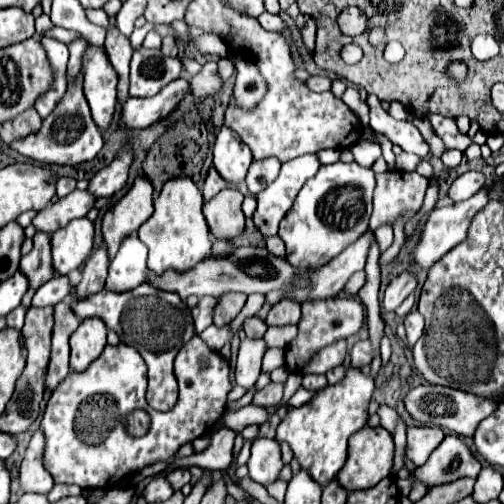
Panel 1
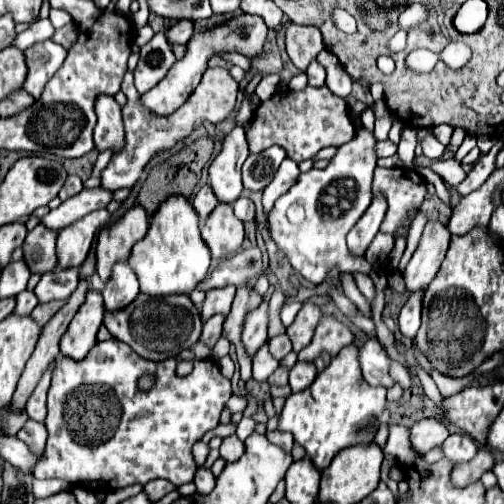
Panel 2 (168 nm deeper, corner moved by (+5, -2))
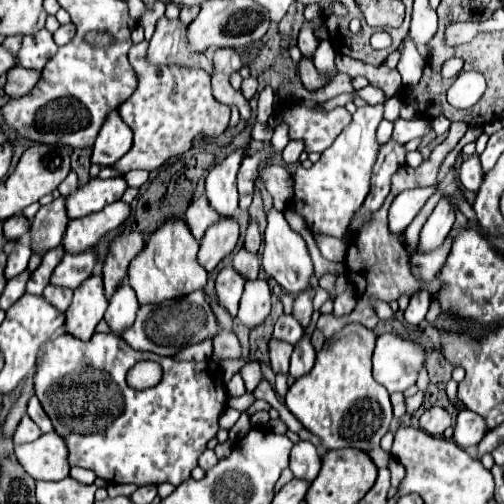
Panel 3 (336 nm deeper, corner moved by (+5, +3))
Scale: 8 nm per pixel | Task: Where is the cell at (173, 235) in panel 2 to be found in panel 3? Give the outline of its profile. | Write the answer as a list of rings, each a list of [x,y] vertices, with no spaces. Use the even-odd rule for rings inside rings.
[[[181,218],[175,222],[165,222],[155,234],[151,234],[139,258],[131,262],[127,278],[129,286],[139,298],[139,304],[161,304],[163,300],[187,296],[195,290],[201,290],[207,282],[207,272],[203,272],[203,266],[197,262],[197,250],[199,242],[191,238],[191,230],[187,230],[187,224]]]

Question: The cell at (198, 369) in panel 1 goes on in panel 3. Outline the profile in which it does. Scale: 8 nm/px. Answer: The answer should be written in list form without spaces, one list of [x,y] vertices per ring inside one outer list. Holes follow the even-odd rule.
[[[59,334],[57,338],[45,342],[41,346],[41,352],[37,356],[37,366],[35,366],[35,396],[39,398],[43,410],[47,412],[47,416],[51,418],[53,426],[55,426],[55,432],[61,434],[67,442],[67,448],[69,448],[69,464],[71,466],[81,466],[81,468],[89,468],[93,470],[99,478],[111,482],[111,484],[137,484],[137,486],[145,486],[145,484],[161,484],[161,482],[169,482],[173,486],[179,486],[181,482],[189,480],[191,478],[191,470],[197,466],[197,458],[199,454],[203,454],[203,450],[207,448],[207,442],[211,438],[215,438],[217,430],[219,430],[219,416],[223,414],[225,406],[227,406],[227,392],[225,392],[225,386],[223,386],[223,374],[221,374],[221,368],[211,362],[211,360],[203,360],[203,362],[177,362],[173,358],[165,358],[165,356],[159,356],[159,354],[153,354],[153,352],[139,352],[139,350],[133,350],[131,346],[127,346],[127,342],[123,338],[119,338],[117,334],[93,334],[91,340],[83,342],[71,334]],[[139,360],[155,360],[161,364],[163,368],[163,378],[157,386],[153,388],[147,388],[147,390],[133,390],[129,388],[127,384],[127,372],[139,362]]]

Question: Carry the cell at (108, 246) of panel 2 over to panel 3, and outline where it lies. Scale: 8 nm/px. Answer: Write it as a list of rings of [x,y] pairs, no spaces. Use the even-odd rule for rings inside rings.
[[[123,232],[121,236],[115,238],[115,242],[111,244],[109,256],[105,258],[105,266],[103,266],[107,300],[113,296],[117,286],[127,276],[127,268],[129,268],[131,260],[143,250],[143,246],[145,246],[145,242],[139,232]]]

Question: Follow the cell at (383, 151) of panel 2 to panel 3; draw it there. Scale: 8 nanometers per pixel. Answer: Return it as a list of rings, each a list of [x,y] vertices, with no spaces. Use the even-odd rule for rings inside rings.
[[[397,118],[393,124],[395,124],[393,140],[403,142],[403,144],[407,144],[409,140],[413,140],[417,136],[425,136],[431,130],[431,126],[427,122],[423,122],[421,118],[419,120],[403,120],[403,118]]]

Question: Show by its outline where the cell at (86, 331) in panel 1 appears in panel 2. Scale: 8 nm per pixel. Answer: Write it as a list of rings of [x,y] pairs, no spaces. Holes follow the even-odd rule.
[[[89,291],[87,301],[75,313],[67,333],[61,339],[61,355],[75,361],[83,359],[97,343],[97,331],[103,323],[103,297],[99,291]]]

